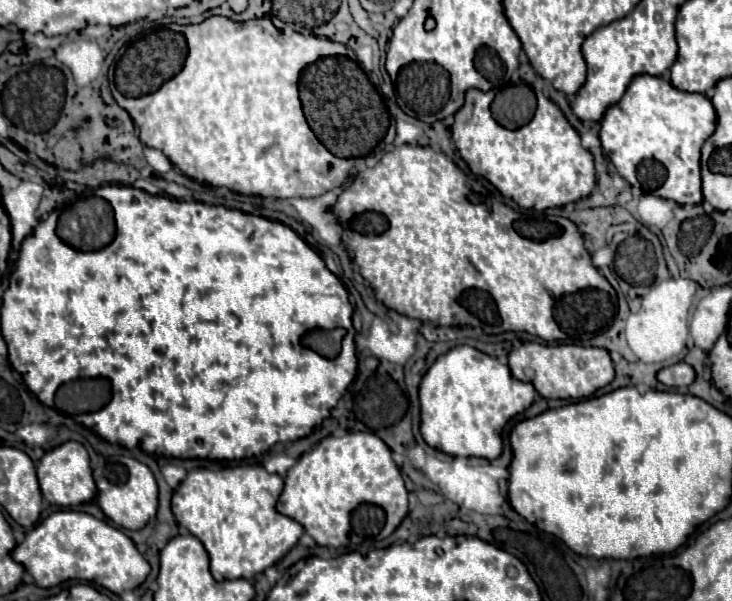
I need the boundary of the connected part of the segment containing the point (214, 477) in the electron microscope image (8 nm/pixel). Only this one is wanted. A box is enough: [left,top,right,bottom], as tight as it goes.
[172,466,304,582]

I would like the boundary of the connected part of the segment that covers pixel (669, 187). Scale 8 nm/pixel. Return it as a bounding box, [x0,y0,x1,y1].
[600,74,716,204]

